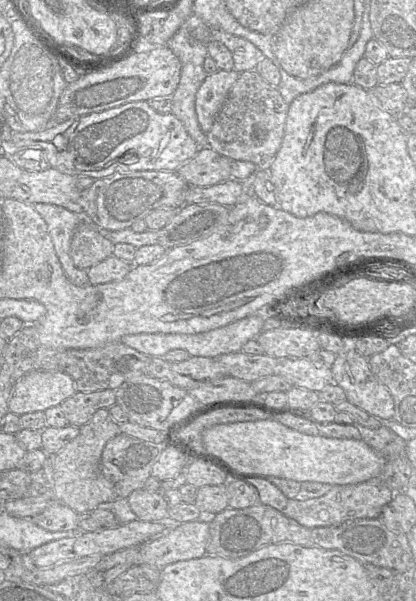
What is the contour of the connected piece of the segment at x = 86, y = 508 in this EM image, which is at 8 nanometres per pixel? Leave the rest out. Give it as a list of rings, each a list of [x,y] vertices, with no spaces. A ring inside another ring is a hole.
[[[99,409],[86,424],[80,427],[76,438],[67,443],[54,455],[50,455],[53,467],[54,496],[58,503],[70,507],[76,513],[84,513],[92,512],[100,503],[119,499],[115,493],[114,486],[102,473],[101,455],[107,442],[120,433],[119,424],[112,419],[109,410]]]

